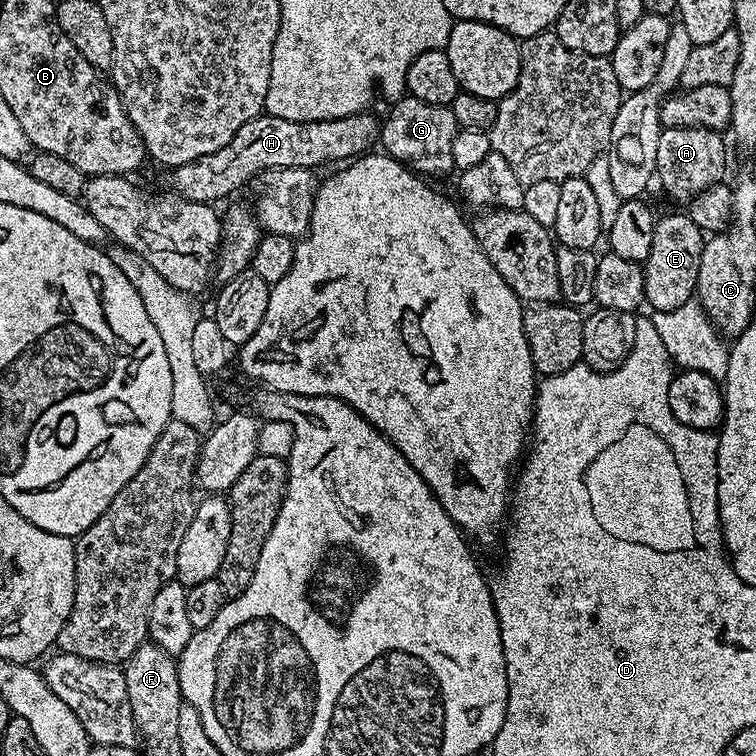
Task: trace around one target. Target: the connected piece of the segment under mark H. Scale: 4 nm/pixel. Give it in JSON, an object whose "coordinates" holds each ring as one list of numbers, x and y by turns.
{"coordinates":[[371,111,355,112,334,120,294,122,286,118,261,114,246,122,222,150,206,154,189,164,171,169,175,195,183,200,193,200,215,205,216,200,227,201,231,192,236,192,244,183,271,168,319,169,319,164,332,164,335,160,348,162,365,155,377,147,380,139,381,121,372,117]]}

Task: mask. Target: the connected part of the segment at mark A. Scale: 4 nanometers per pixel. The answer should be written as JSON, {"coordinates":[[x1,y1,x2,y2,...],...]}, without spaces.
{"coordinates":[[704,127,661,129,658,156,655,158,656,176,670,197,684,204,690,202,698,192,704,192,709,186,725,179,728,156,724,139,721,133]]}

